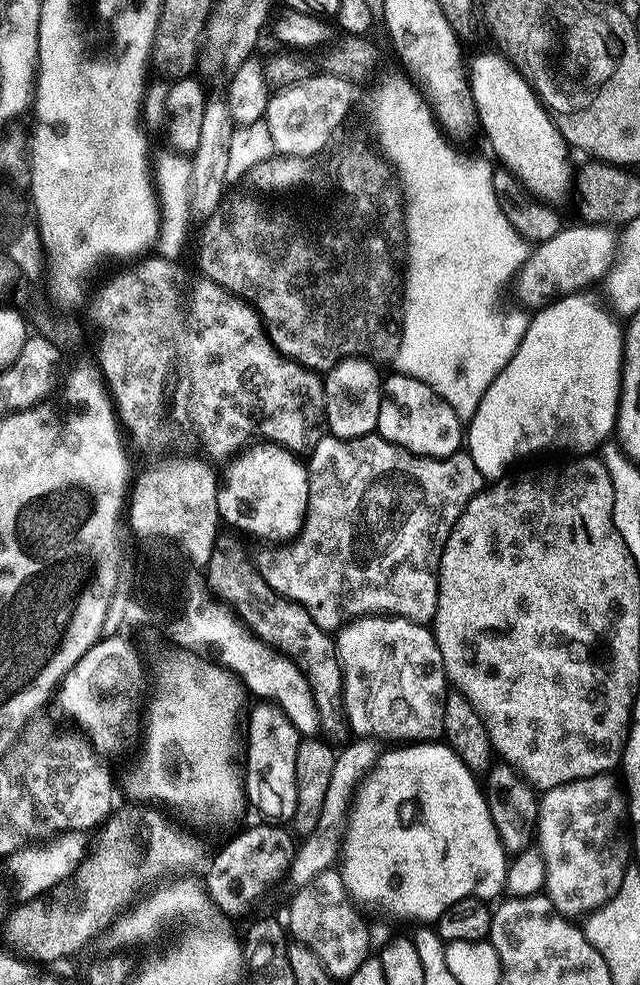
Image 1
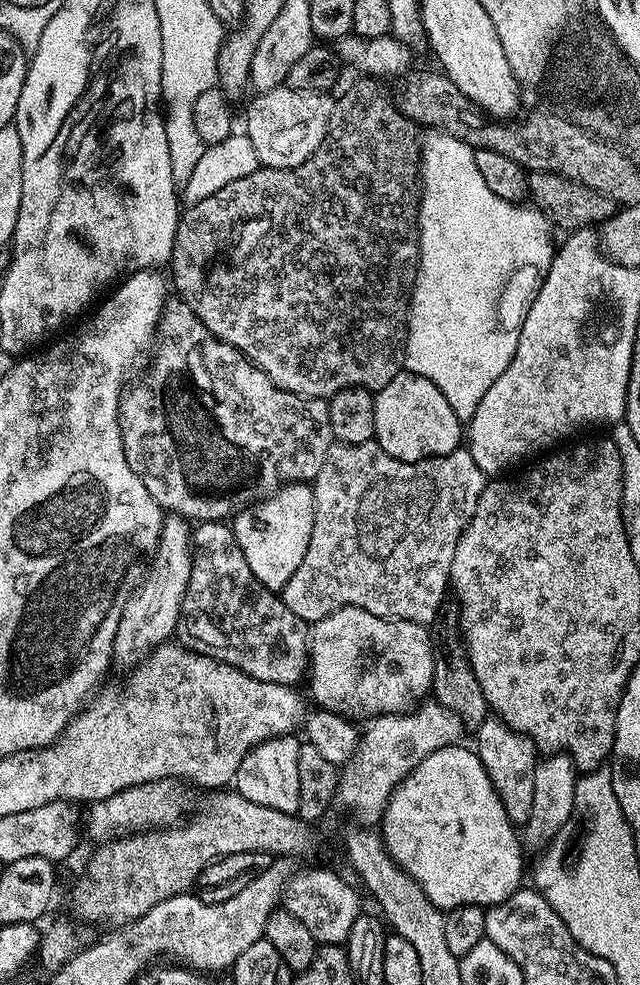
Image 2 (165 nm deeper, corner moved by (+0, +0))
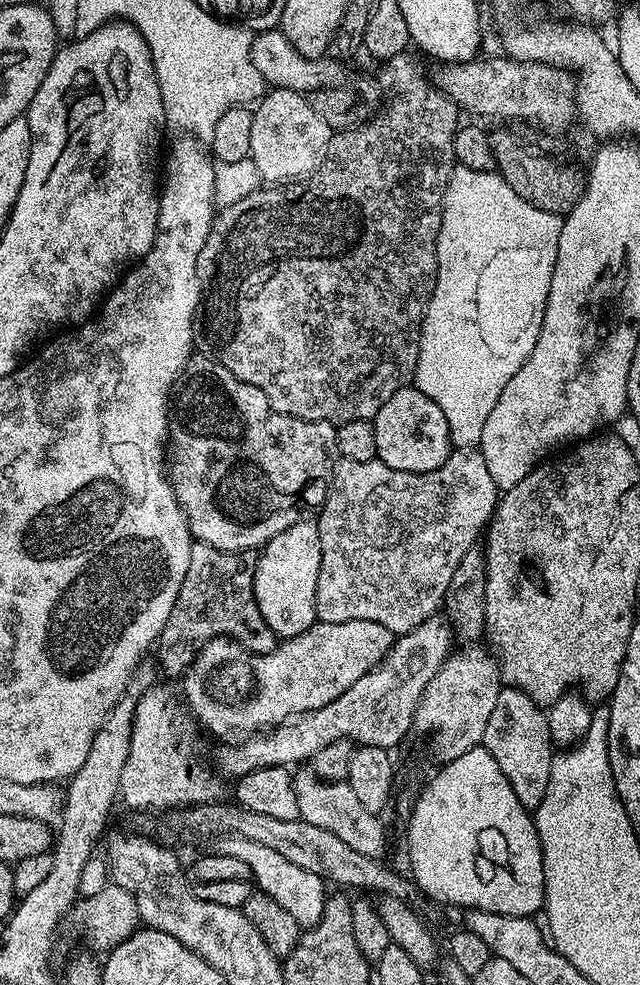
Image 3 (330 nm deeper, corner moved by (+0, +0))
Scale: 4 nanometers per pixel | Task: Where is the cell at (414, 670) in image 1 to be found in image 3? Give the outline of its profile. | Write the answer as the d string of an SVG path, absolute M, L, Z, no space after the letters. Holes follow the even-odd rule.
M351 620L350 622L330 622L329 624L321 624L319 622L312 624L310 630L306 630L297 636L287 637L277 648L266 654L258 654L257 652L247 652L241 644L235 640L230 640L226 636L218 636L200 649L198 655L192 664L185 670L182 683L184 683L184 696L182 692L182 700L186 705L187 711L201 725L203 723L214 735L218 736L222 742L239 742L253 734L259 733L261 730L271 729L273 726L291 721L297 716L303 716L305 712L313 712L322 706L326 706L330 702L334 702L334 698L338 698L338 694L342 694L346 690L350 690L350 686L354 686L354 682L358 682L358 678L362 678L362 674L366 674L370 670L374 670L386 658L386 654L392 649L394 643L394 633L386 630L386 626L382 626L378 622L370 622L369 620Z

